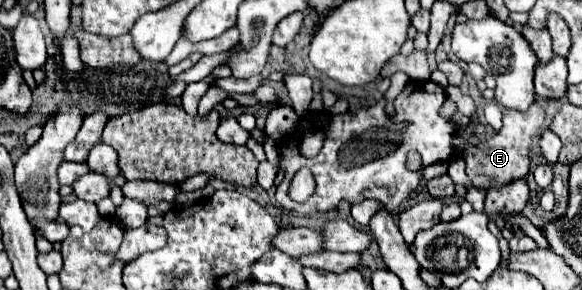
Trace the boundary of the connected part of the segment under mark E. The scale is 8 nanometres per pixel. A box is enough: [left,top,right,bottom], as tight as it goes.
[463,103,545,189]

